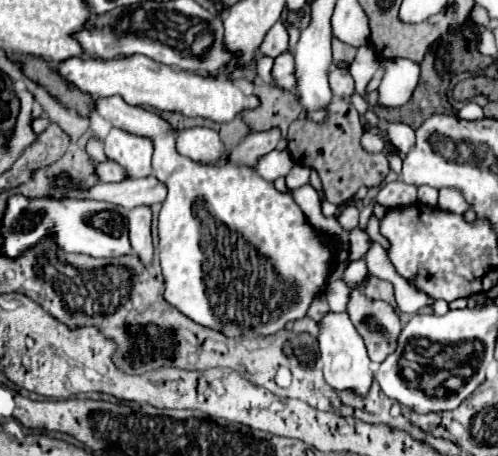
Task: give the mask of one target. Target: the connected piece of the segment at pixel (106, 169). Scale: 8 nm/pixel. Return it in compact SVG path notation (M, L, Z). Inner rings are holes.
M114 161L94 163L94 173L98 175L100 181L122 181L122 179L126 179L124 169Z

